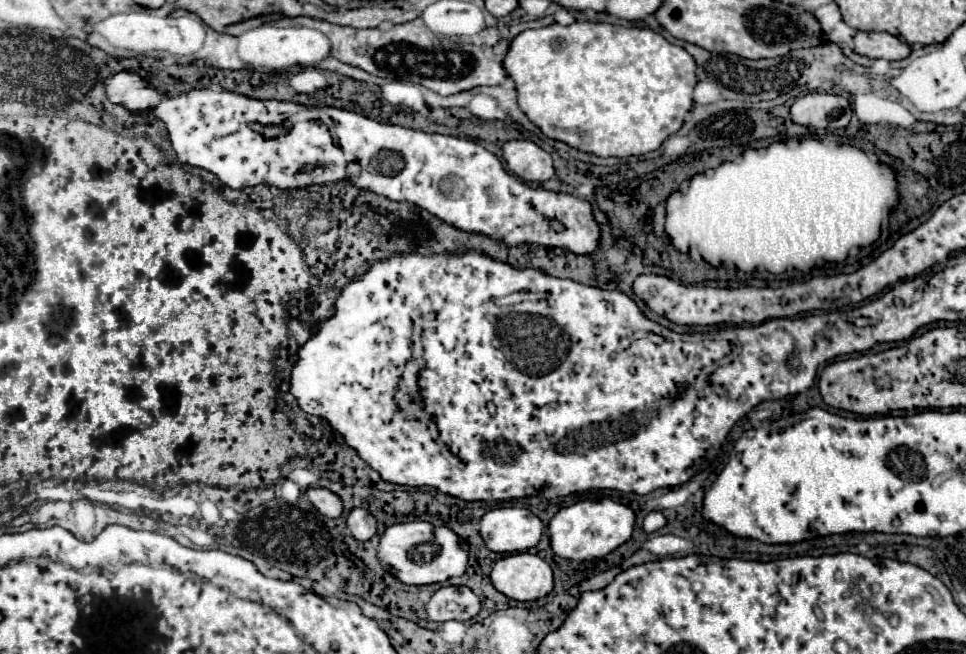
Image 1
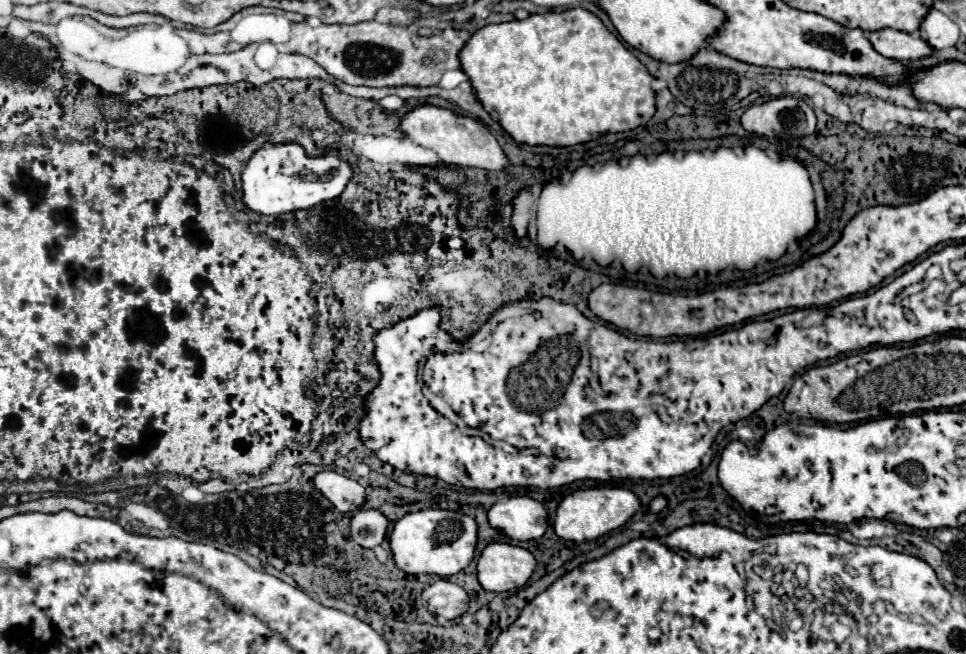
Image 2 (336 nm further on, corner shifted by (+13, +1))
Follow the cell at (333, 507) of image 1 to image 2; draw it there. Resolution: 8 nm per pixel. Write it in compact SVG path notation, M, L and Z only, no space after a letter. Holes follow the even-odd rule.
M318 472L314 476L314 486L322 492L340 512L352 512L364 504L364 488L342 474Z

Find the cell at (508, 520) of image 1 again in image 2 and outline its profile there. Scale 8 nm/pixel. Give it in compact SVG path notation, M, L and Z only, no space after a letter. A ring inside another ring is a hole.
M514 496L496 502L488 510L488 522L494 530L500 530L508 538L528 542L540 538L546 532L548 514L540 502L528 496Z

